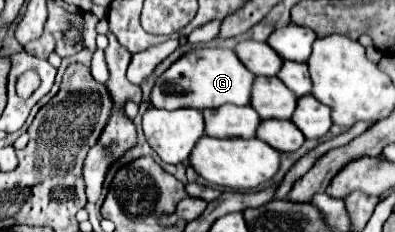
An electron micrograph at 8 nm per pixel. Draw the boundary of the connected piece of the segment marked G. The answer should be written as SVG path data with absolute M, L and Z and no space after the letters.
M196 48L184 54L178 62L174 62L158 80L152 90L152 104L164 110L178 110L178 108L218 108L222 104L236 104L246 106L250 104L252 84L256 76L246 70L246 66L238 60L232 50L226 48Z

